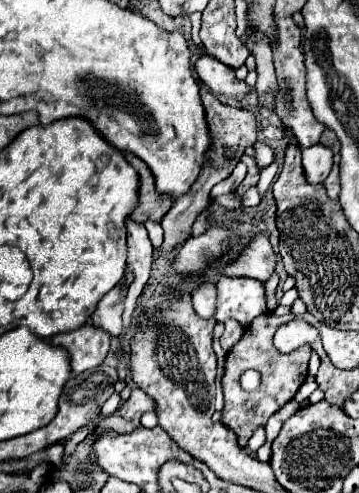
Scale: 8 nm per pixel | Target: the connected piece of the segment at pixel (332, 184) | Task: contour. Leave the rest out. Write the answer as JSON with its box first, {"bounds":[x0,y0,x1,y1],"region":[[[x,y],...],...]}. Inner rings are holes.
{"bounds":[324,165,340,200],"region":[[[334,165],[334,169],[330,171],[328,179],[324,181],[324,187],[330,199],[338,200],[338,195],[340,195],[340,180],[339,180],[338,165]]]}

